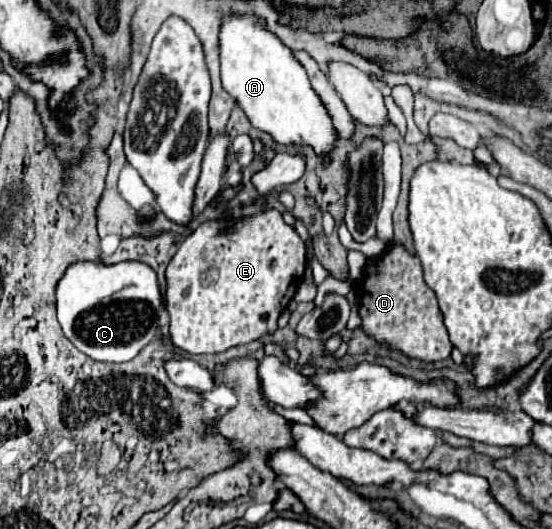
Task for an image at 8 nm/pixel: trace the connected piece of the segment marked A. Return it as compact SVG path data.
M227 16L221 26L221 80L223 88L237 100L249 122L267 132L283 146L311 146L323 164L331 162L331 152L339 140L333 118L319 94L313 90L303 64L281 40L263 28L253 16Z

